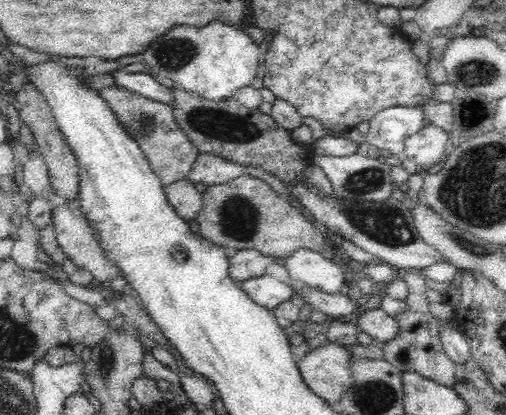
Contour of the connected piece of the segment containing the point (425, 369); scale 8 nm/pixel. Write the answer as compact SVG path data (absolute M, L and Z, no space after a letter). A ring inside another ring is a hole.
M415 270L405 275L409 294L404 302L406 307L392 316L398 325L398 334L388 342L378 343L384 353L383 360L402 372L416 372L436 384L451 387L455 383L456 367L441 345L441 322L430 312L430 300L426 295L428 289L424 278Z

